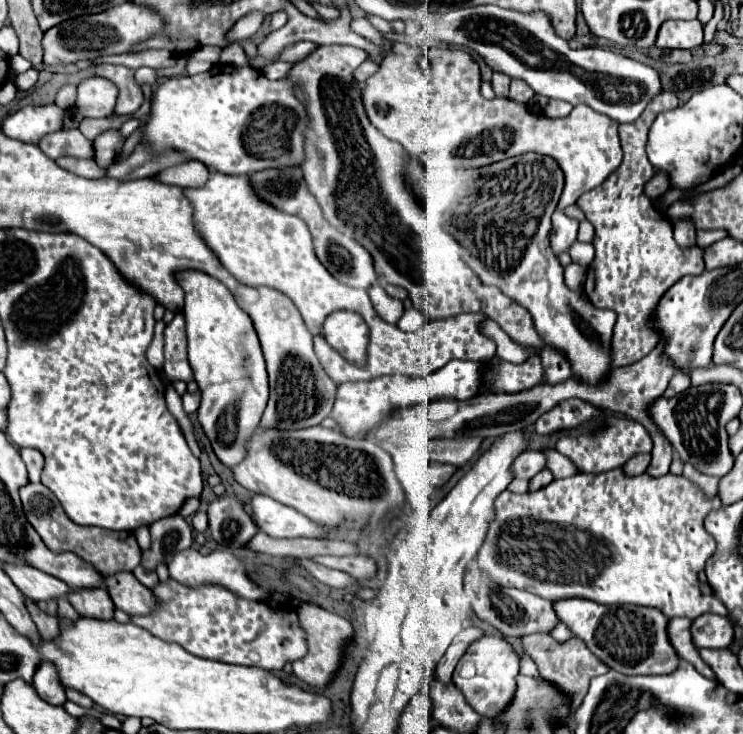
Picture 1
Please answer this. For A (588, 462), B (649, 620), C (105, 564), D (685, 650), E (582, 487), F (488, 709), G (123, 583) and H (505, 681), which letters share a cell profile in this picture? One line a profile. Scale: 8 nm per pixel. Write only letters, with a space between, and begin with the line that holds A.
A
B
C
D
E
F H
G

